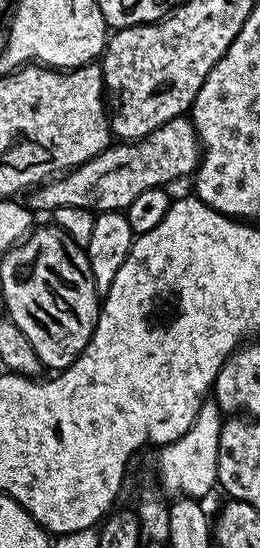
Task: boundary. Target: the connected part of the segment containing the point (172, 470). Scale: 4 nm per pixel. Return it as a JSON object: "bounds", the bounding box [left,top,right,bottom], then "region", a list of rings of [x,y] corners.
{"bounds":[156,399,222,498],"region":[[[205,399],[188,433],[159,449],[160,457],[156,460],[156,468],[160,471],[158,480],[165,493],[179,494],[181,497],[204,498],[212,487],[214,489],[217,487],[218,438],[221,423],[222,413],[215,399]]]}

